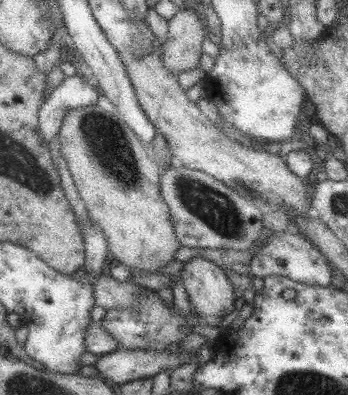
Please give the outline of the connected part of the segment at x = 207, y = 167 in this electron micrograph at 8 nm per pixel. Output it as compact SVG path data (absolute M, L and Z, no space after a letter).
M157 48L153 54L145 54L137 60L128 58L124 60L124 64L139 107L153 123L155 132L165 137L172 159L180 166L213 176L256 206L266 205L272 210L283 208L293 214L316 217L311 210L305 181L301 181L301 177L287 169L284 157L237 143L233 137L217 129L199 111L196 103L187 99L185 91L177 84L177 78L167 73L159 52Z

